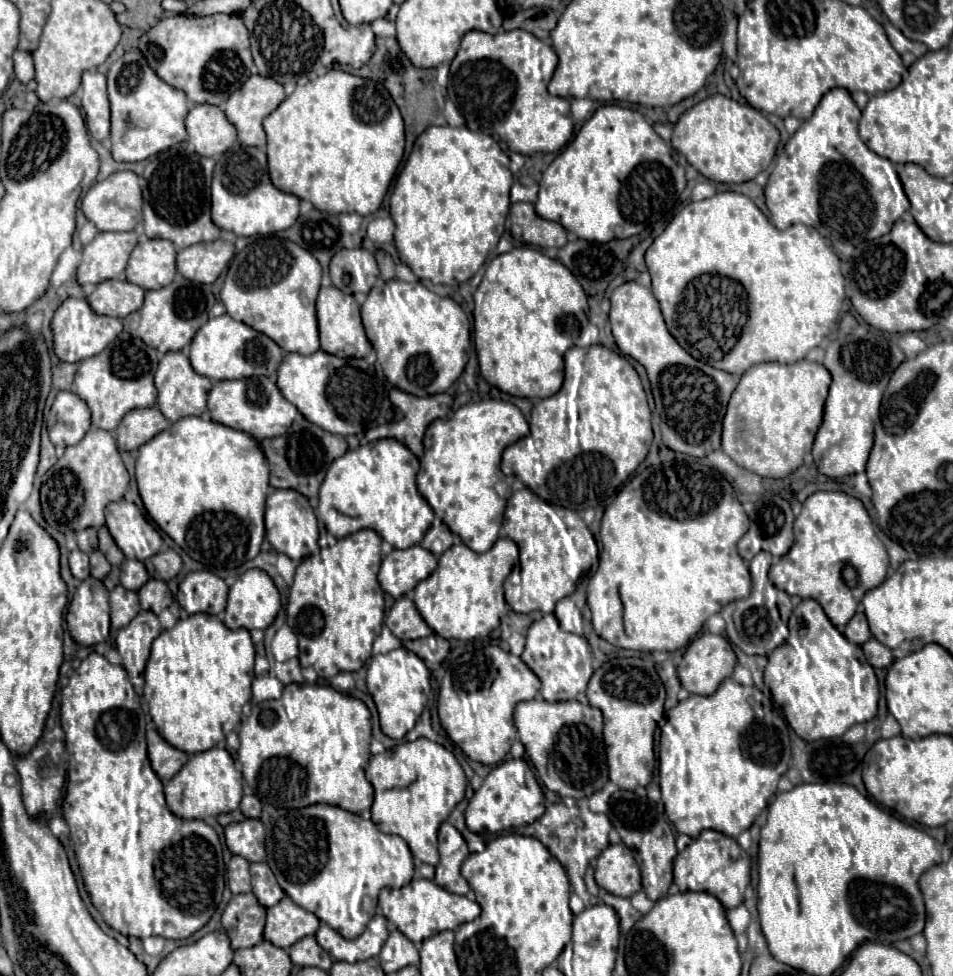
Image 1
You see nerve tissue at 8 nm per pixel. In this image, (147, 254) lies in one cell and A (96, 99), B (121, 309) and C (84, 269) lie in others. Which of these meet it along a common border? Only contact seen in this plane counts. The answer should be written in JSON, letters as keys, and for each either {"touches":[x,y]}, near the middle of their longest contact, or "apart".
{"A":"apart","B":{"touches":[134,283]},"C":{"touches":[128,259]}}

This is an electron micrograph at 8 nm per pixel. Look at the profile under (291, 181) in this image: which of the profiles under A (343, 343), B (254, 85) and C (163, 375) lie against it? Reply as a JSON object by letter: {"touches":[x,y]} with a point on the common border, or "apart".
{"A":"apart","B":{"touches":[268,115]},"C":"apart"}

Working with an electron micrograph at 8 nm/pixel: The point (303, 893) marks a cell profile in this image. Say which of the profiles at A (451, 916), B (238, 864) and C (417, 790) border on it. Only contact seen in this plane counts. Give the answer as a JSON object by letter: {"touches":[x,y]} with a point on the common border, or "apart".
{"A":{"touches":[391,887]},"B":"apart","C":{"touches":[394,835]}}

